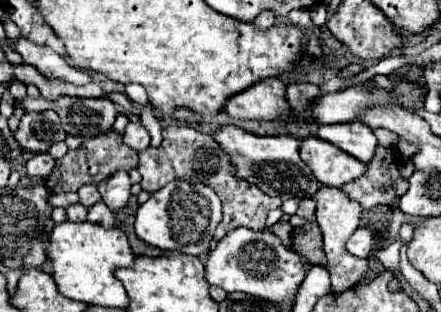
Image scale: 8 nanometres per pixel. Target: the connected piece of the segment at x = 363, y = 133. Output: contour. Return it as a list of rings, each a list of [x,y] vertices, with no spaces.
[[[356,120],[356,124],[328,124],[328,126],[322,124],[322,126],[318,126],[316,134],[322,140],[348,152],[356,160],[362,160],[364,164],[368,164],[372,160],[374,150],[378,146],[378,140],[374,136],[372,128],[358,120]]]

